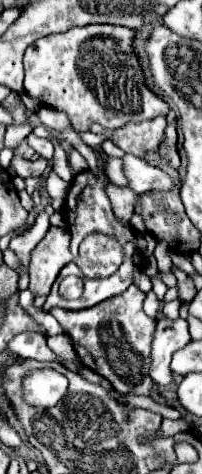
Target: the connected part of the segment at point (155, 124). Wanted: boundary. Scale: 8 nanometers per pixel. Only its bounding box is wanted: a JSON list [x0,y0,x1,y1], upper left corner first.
[91,116,165,156]

